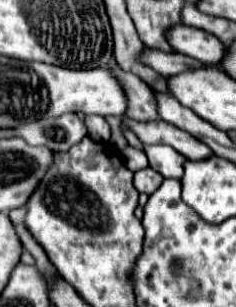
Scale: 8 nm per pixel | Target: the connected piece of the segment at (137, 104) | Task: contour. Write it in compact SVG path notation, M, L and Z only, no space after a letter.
M108 63L108 67L122 79L124 83L124 91L128 95L128 111L126 111L126 117L134 119L134 121L142 121L142 123L148 123L148 121L158 121L160 115L158 115L158 105L156 105L156 97L152 95L152 89L142 81L142 79L136 79L136 75L124 75L116 63Z

